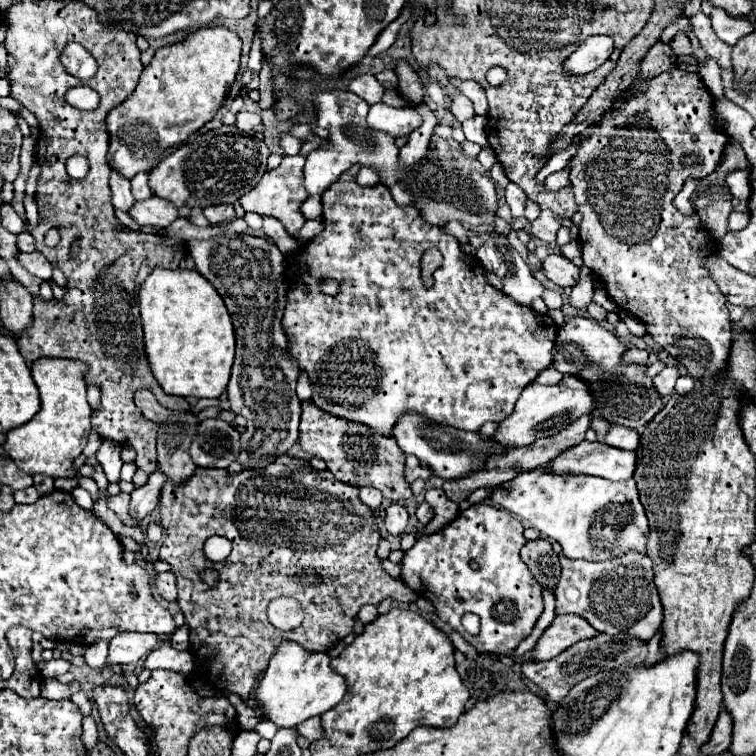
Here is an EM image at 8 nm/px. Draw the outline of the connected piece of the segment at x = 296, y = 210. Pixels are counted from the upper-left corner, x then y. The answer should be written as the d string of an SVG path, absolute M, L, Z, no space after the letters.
M302 155L284 157L278 169L264 173L260 183L252 191L248 191L244 197L240 197L240 205L244 211L252 211L252 213L258 213L262 217L278 219L284 225L284 229L288 231L288 235L298 241L300 247L304 247L308 243L306 239L298 237L298 231L302 229L302 225L306 221L306 217L300 211L300 205L308 199L308 193L304 189L304 175L302 175L304 163L306 163L306 157L302 157Z

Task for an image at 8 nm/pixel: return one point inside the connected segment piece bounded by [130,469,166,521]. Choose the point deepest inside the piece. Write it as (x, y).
(144, 499)

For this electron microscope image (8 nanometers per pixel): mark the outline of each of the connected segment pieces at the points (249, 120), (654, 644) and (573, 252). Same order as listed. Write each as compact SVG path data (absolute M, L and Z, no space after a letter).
M248 111L236 113L236 127L238 129L250 131L254 125L260 125L260 117L256 113L248 113Z
M661 628L656 632L656 635L648 642L648 655L646 659L644 659L644 667L650 667L650 665L654 665L656 661L660 661L662 659L662 651L659 651L660 648L660 639L662 637Z
M572 241L561 247L561 254L572 261L577 267L582 267L583 259L581 247L578 247L577 241Z

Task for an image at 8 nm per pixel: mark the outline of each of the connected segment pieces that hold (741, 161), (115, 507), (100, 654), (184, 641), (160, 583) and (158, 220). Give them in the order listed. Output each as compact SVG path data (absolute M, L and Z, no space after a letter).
M730 141L728 147L726 147L726 155L722 157L720 165L718 165L718 171L724 171L724 173L730 173L730 171L736 171L736 169L748 169L748 159L746 159L746 153L742 149L742 145L738 141Z
M118 493L118 495L110 495L108 497L108 509L112 509L126 525L132 525L132 527L138 527L136 521L128 521L128 493Z
M98 641L86 647L84 651L84 659L92 669L102 669L106 667L106 655L108 655L108 643L106 641Z
M186 625L178 627L178 629L172 633L172 647L174 647L174 649L188 649L190 645L192 645L192 641L190 641L188 627L186 627Z
M158 573L156 589L166 601L176 601L176 577L174 577L174 573Z
M150 197L144 201L136 201L128 215L138 225L154 225L154 227L168 227L178 217L178 209L160 197Z

